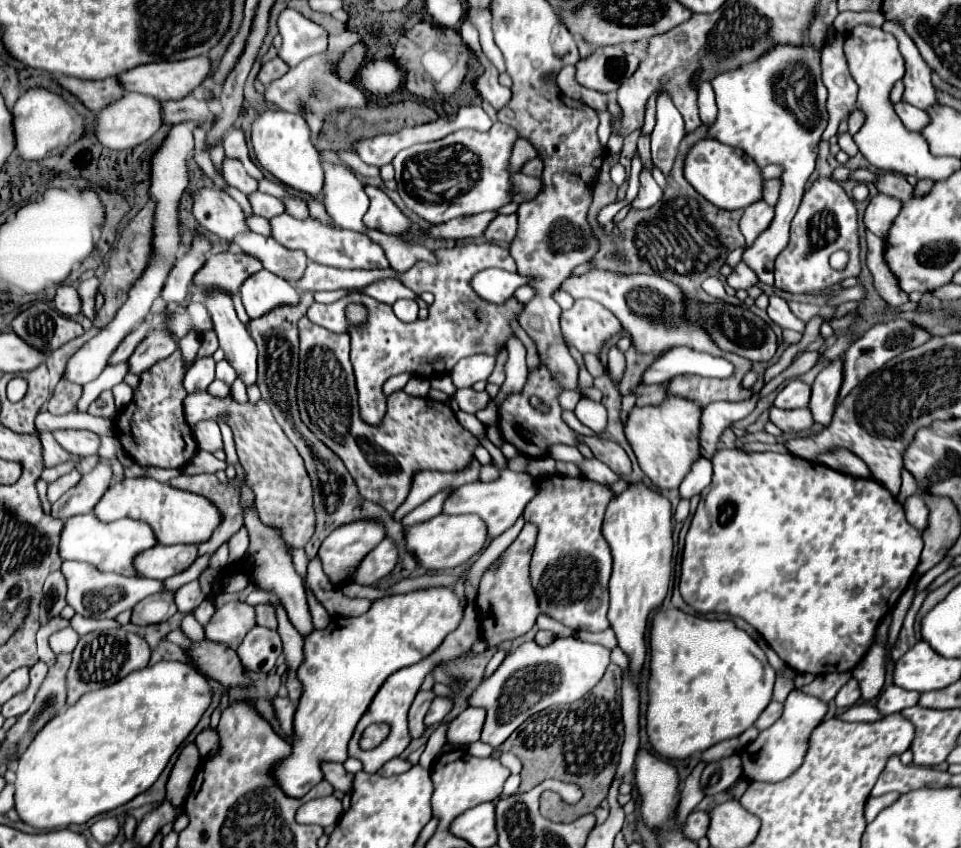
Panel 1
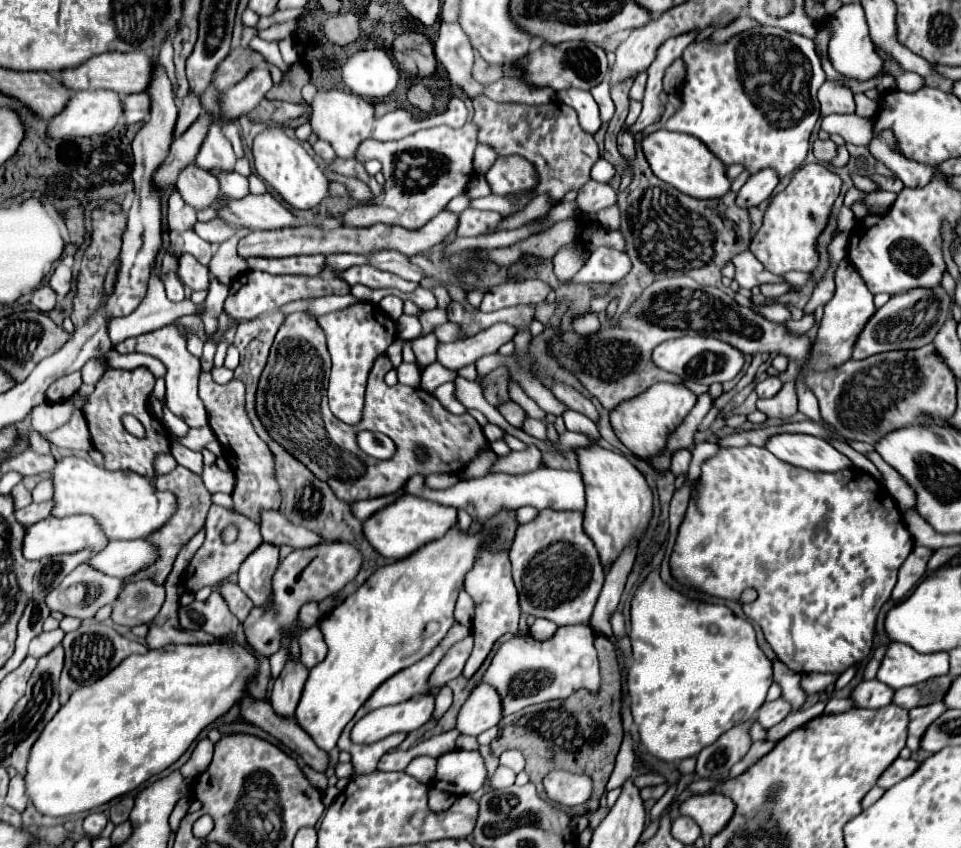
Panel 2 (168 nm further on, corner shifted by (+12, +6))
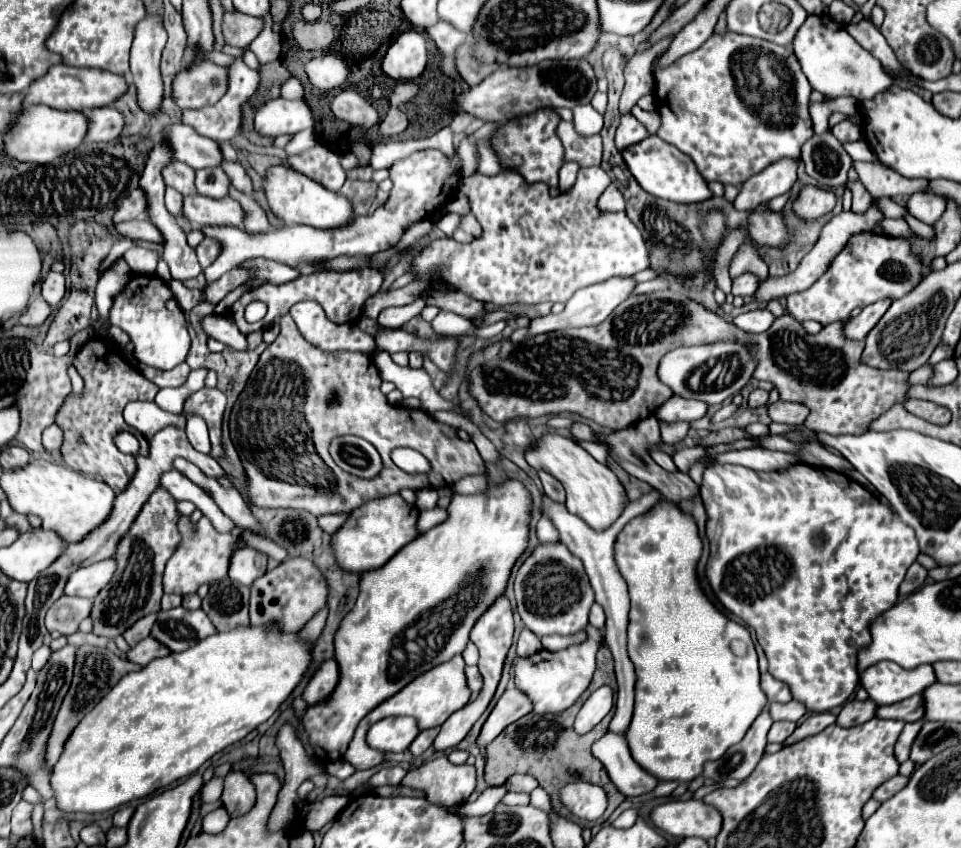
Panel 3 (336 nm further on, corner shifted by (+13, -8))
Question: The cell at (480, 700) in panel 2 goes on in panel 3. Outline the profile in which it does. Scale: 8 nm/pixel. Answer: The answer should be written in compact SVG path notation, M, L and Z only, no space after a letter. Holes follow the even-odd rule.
M510 683L506 687L506 691L502 693L502 697L496 701L494 709L490 711L486 723L480 729L480 735L476 739L476 745L480 751L486 749L486 745L496 739L508 725L512 725L514 721L518 721L520 717L524 717L526 713L532 711L532 703L530 699L526 701L526 695L518 693L516 687Z

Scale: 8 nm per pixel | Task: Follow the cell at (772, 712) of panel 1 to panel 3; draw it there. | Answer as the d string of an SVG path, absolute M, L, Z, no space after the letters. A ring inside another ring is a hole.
M776 721L776 723L772 723L772 727L770 727L768 741L770 741L770 743L784 743L784 739L786 739L788 735L792 735L794 729L796 729L796 723L792 723L792 721Z

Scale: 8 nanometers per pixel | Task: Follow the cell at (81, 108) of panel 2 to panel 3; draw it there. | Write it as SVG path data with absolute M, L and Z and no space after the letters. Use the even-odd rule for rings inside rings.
M34 105L18 115L18 119L12 123L10 139L4 141L6 155L18 161L30 161L38 165L46 165L54 161L56 157L74 151L80 143L84 143L88 135L90 119L82 111L60 111L46 105Z

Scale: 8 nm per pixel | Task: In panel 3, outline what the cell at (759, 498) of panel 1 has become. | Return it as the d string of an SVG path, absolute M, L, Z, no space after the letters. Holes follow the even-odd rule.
M716 463L714 467L708 467L704 471L704 481L702 481L700 491L702 491L704 509L708 515L706 535L708 535L712 551L714 551L714 557L708 559L708 563L706 563L706 577L708 577L708 583L714 591L714 595L720 599L720 603L730 613L740 617L748 627L752 627L756 631L758 643L762 645L762 649L768 657L768 665L770 665L768 671L776 679L788 683L792 689L792 697L796 701L802 701L808 707L808 711L822 713L822 711L828 711L832 707L846 703L858 685L858 671L856 671L858 651L870 645L870 625L874 623L874 619L878 619L878 615L882 615L896 603L898 587L900 587L908 567L916 561L916 557L920 553L914 531L906 523L902 523L894 511L890 511L886 505L882 505L868 489L864 489L854 479L846 477L844 473L824 469L824 467L814 467L814 465L798 465L798 467L792 467L790 471L782 471L782 473L762 473L762 471L742 467L742 465Z

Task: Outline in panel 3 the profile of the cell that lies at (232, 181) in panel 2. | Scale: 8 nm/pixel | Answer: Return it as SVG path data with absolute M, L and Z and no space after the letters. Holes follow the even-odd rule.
M222 167L196 171L196 183L198 183L200 195L212 197L212 199L222 199L230 195L230 177L224 173Z

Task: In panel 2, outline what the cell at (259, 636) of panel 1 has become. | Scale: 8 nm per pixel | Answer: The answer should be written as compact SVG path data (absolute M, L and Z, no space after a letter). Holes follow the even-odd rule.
M325 543L313 545L311 549L295 549L291 551L275 571L275 579L271 581L273 587L273 603L269 607L253 607L247 621L243 623L245 639L251 645L251 649L261 657L271 657L279 647L283 633L291 631L291 625L295 623L299 609L309 603L321 603L329 595L343 589L349 581L355 579L357 571L361 567L361 553L347 545L347 543Z

